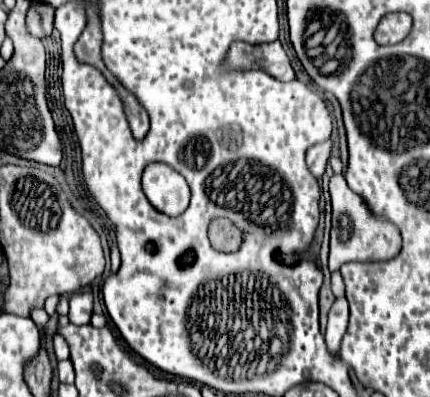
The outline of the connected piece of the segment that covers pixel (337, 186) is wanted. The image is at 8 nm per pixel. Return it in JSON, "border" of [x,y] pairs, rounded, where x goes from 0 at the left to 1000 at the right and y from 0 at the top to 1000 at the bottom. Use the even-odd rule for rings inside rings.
{"border":[[[779,438],[765,453],[770,514],[774,514],[774,574],[770,574],[770,635],[765,635],[765,680],[788,680],[802,660],[867,660],[867,655],[905,655],[933,630],[928,579],[895,559],[895,549],[867,549],[844,499],[826,489],[798,438]]]}

